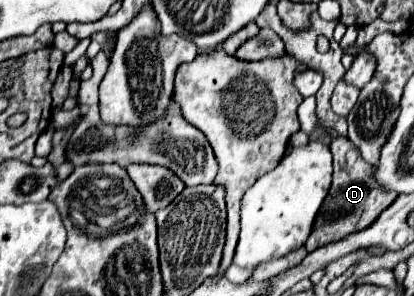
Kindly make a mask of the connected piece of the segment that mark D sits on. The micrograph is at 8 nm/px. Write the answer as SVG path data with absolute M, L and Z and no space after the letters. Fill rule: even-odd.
M342 135L332 139L330 151L334 155L334 179L332 179L328 199L324 201L324 207L320 209L320 215L316 217L312 235L304 243L306 251L314 251L316 247L320 247L324 243L342 239L352 231L360 231L360 229L368 227L368 223L372 223L388 207L388 203L392 203L396 197L396 193L382 193L376 187L376 181L370 177L372 165L368 165L362 159L360 151L356 151L356 145L350 139L346 139Z

